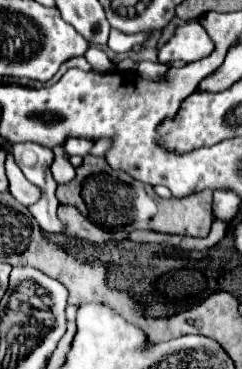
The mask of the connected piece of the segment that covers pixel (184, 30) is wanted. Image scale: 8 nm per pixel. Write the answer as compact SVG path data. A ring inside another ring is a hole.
M190 20L174 30L174 36L158 50L158 62L196 62L208 56L214 48L208 32L202 28L198 20Z

